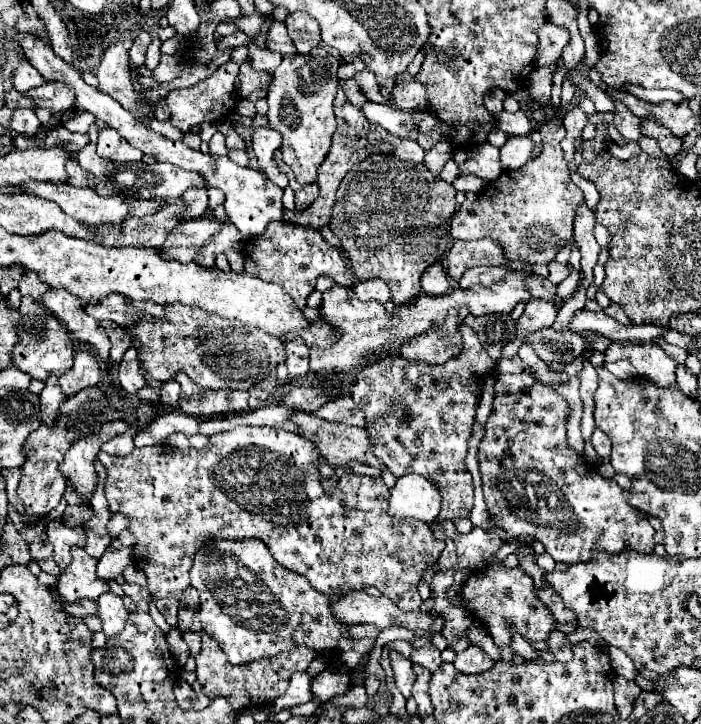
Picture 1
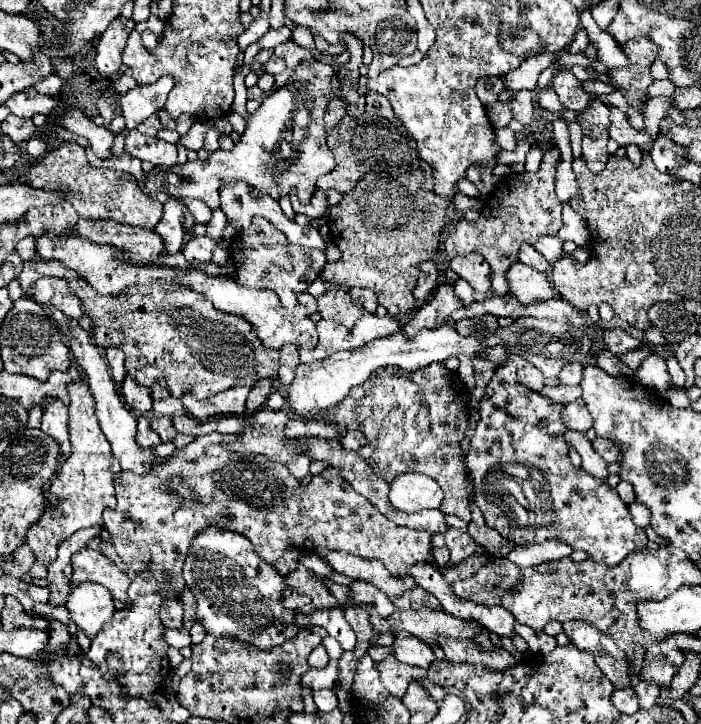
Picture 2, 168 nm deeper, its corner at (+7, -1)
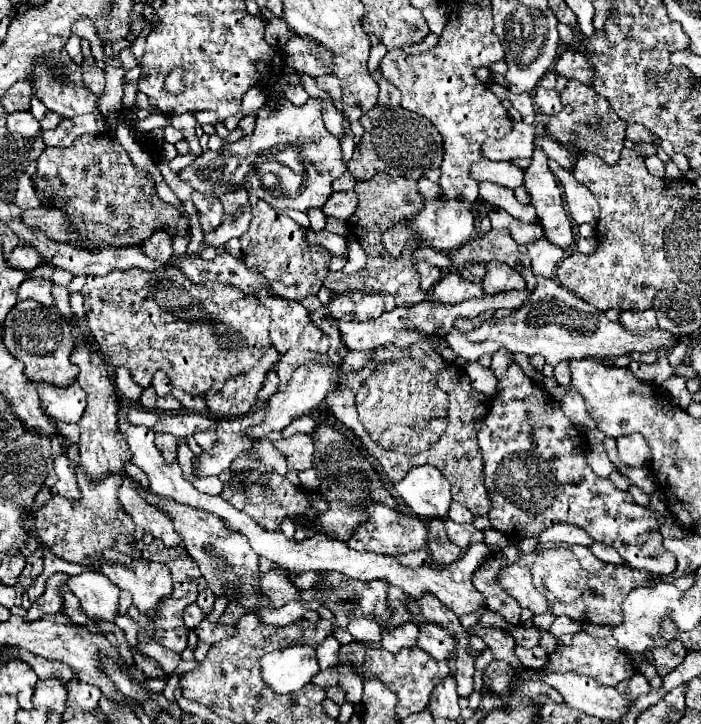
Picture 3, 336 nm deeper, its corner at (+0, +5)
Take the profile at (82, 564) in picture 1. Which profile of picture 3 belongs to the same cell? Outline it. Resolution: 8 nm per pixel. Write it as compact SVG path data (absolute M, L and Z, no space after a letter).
M116 549L104 553L104 557L124 563L124 567L108 567L108 579L134 597L134 605L140 613L154 619L156 607L172 593L172 577L168 567L164 563L148 563L138 557L124 555Z

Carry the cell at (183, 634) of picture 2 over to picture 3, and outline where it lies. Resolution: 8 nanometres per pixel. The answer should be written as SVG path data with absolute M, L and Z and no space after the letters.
M208 619L206 621L202 621L202 625L200 627L196 627L194 631L196 631L196 635L198 635L198 639L200 641L204 641L204 643L218 643L220 639L226 639L226 637L234 637L236 633L234 633L234 629L236 627L232 627L232 625L214 625L214 623L210 623Z

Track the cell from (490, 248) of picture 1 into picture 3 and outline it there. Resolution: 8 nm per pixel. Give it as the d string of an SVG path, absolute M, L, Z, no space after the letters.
M490 261L486 265L486 275L482 279L484 291L486 295L496 295L502 291L512 291L512 289L526 289L526 281L524 277L520 277L520 273L516 273L514 269L510 269L508 265L500 263L500 261Z

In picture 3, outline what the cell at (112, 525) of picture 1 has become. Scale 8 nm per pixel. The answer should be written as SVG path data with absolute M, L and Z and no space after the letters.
M54 573L50 579L48 579L48 585L46 585L46 591L44 595L32 603L32 607L28 609L26 613L26 621L38 621L42 617L48 617L48 615L54 615L60 611L60 595L58 595L58 587L64 585L68 579L66 573Z

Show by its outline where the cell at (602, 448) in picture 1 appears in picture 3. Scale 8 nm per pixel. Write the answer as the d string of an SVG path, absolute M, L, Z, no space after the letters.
M640 433L624 435L624 437L618 437L616 441L618 441L618 455L624 465L630 465L630 467L648 467L650 465L652 453L650 453L646 439Z

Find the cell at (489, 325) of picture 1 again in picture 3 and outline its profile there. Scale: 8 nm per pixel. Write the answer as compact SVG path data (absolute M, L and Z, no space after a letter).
M482 313L480 317L476 317L476 319L466 319L459 318L456 323L454 323L454 327L458 329L458 331L472 331L472 329L476 329L476 327L480 327L482 323L484 323L484 319L490 319L492 315L488 315L488 313Z

